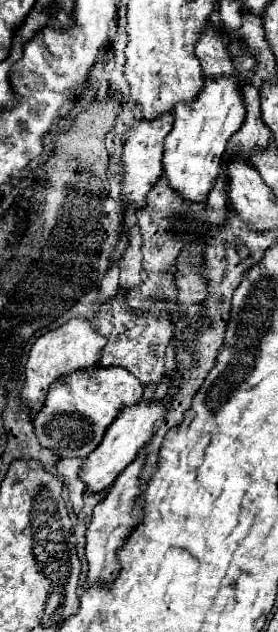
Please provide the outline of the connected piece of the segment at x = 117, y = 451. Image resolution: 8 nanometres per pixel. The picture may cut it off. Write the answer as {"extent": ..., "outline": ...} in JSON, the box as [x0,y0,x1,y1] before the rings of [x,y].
{"extent":[80,385,172,493],"outline":[[[146,385],[146,391],[144,391],[144,399],[132,407],[126,407],[118,417],[116,421],[108,427],[102,443],[84,459],[82,467],[80,467],[80,479],[84,481],[86,489],[90,493],[102,493],[106,491],[114,481],[116,477],[136,459],[138,451],[152,439],[152,433],[154,433],[154,423],[164,419],[166,417],[166,403],[172,399],[172,395],[166,399],[166,401],[154,401],[152,399],[152,393],[154,393],[154,385]]]}

